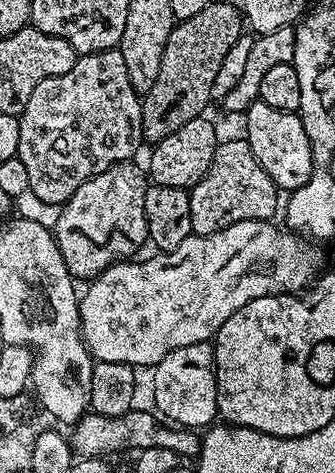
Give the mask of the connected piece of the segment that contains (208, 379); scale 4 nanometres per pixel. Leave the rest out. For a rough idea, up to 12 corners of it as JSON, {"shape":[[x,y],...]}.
{"shape":[[214,345],[180,346],[153,365],[154,404],[202,430],[218,416]]}

